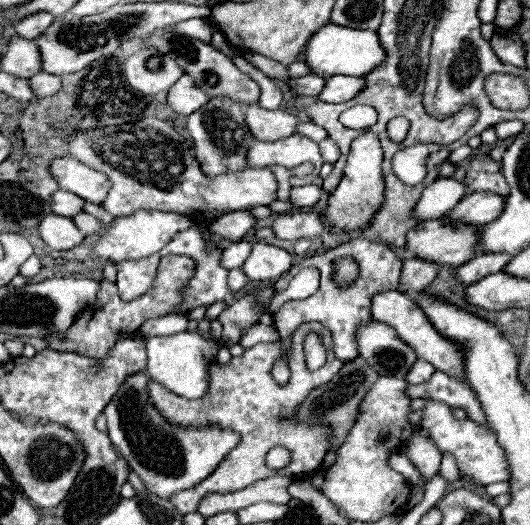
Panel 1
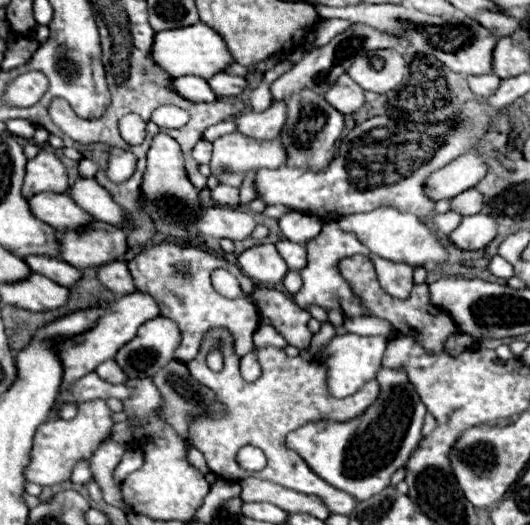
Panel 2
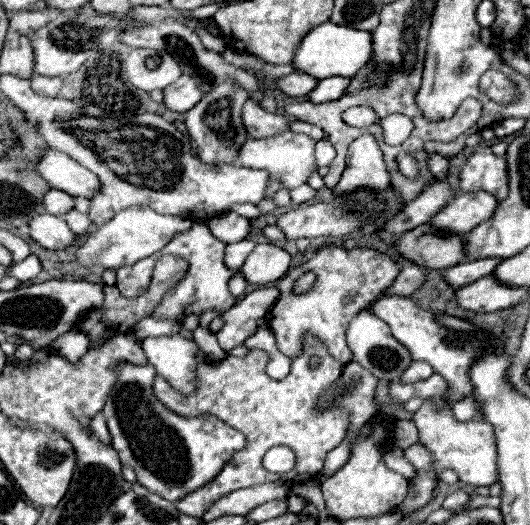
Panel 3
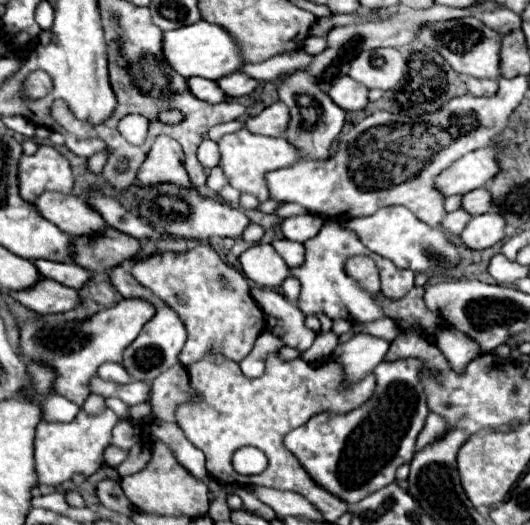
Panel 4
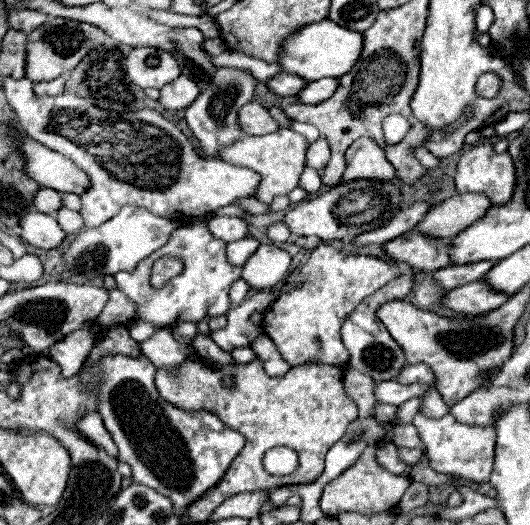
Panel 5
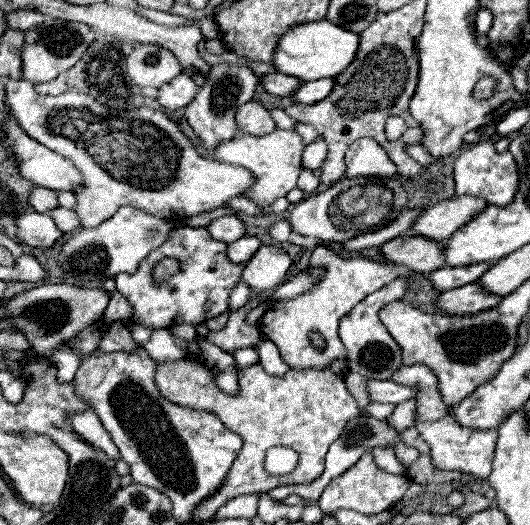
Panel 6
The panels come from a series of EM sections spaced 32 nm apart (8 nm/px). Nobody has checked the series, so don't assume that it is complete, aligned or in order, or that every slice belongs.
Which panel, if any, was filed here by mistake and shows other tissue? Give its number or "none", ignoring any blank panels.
none

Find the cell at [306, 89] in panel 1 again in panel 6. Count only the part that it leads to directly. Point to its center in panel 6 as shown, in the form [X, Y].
[279, 86]

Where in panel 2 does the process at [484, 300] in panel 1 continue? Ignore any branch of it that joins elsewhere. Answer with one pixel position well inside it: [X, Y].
[36, 293]

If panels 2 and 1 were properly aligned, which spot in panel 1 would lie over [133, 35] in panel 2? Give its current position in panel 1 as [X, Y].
[396, 35]

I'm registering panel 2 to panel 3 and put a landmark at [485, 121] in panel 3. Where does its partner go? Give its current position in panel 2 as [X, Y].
[44, 121]

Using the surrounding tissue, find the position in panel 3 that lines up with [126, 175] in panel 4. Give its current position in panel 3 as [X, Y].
[403, 175]

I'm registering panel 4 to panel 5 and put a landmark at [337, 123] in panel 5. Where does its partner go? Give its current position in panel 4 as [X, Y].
[192, 123]

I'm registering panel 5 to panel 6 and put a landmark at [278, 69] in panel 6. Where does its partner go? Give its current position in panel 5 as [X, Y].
[278, 69]

